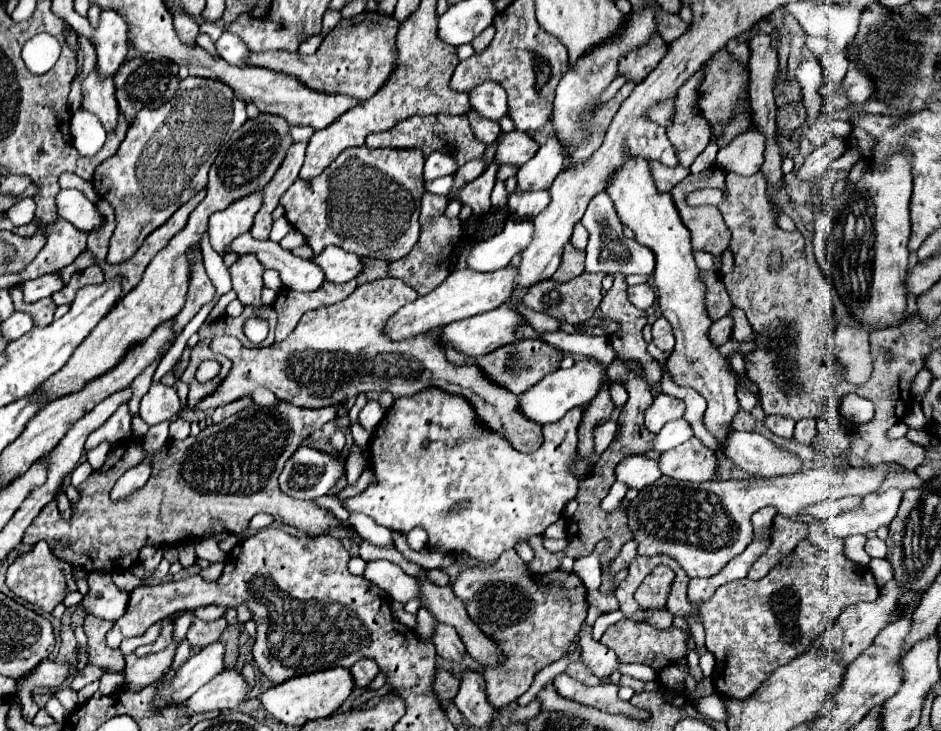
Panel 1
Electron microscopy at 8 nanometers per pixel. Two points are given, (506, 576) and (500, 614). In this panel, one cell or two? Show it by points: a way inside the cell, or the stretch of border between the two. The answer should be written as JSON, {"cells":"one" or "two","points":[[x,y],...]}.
{"cells":"one","points":[[504,595]]}

